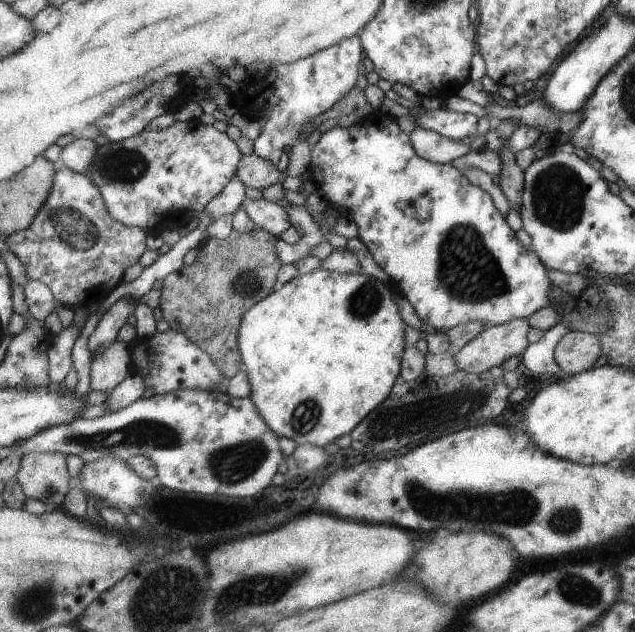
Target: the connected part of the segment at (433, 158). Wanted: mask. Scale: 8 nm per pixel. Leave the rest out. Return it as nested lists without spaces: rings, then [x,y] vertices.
[[[419,126],[412,131],[411,139],[417,154],[431,162],[452,163],[470,151],[469,145],[459,144],[454,139]]]

